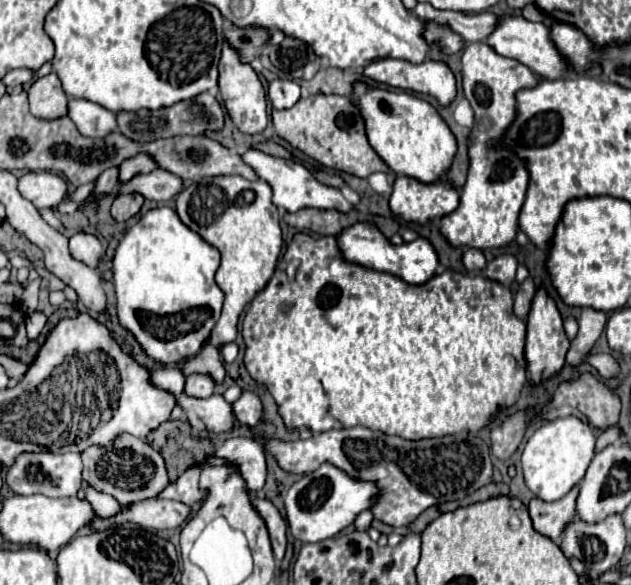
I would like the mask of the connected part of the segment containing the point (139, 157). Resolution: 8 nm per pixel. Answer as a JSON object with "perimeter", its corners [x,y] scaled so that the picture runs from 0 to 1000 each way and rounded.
{"perimeter":[[[217,262],[214,268],[208,268],[189,282],[189,309],[201,309],[223,296],[239,296],[242,289],[249,289],[249,275],[233,262]]]}

